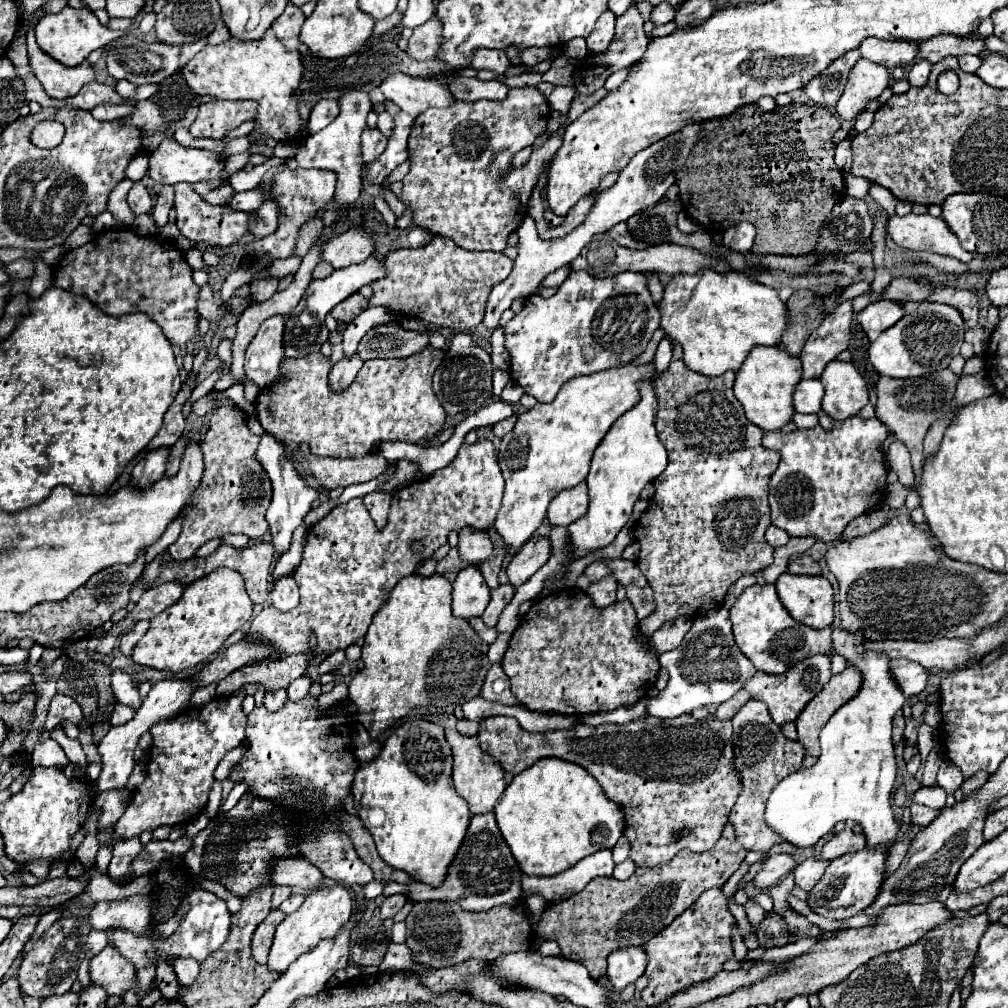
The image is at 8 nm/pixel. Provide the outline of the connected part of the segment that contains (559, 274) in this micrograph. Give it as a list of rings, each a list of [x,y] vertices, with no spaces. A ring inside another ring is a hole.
[[[569,265],[558,268],[556,271],[546,276],[540,286],[534,290],[534,294],[538,294],[542,288],[558,287],[568,277],[569,274]]]

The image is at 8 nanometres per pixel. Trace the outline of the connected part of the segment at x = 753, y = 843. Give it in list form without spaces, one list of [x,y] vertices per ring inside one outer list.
[[[758,700],[746,702],[740,708],[740,712],[732,718],[732,724],[734,724],[732,740],[734,740],[734,752],[736,752],[736,770],[742,774],[742,782],[744,782],[744,790],[740,798],[736,800],[728,818],[730,824],[734,824],[736,828],[736,838],[740,840],[740,844],[744,844],[746,850],[768,852],[774,844],[786,844],[786,853],[795,854],[798,851],[795,846],[786,842],[781,836],[776,836],[776,832],[772,832],[766,826],[764,808],[766,808],[768,796],[772,794],[772,788],[776,788],[776,784],[784,780],[784,776],[802,768],[804,746],[796,740],[788,740],[782,734],[780,726],[772,722],[766,704]]]

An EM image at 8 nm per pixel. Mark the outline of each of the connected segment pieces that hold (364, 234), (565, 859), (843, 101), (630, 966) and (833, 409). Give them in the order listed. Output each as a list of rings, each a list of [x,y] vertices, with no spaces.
[[[350,228],[348,232],[334,236],[328,244],[324,244],[322,258],[334,268],[344,268],[346,264],[366,260],[374,252],[374,244],[372,230]]]
[[[560,758],[538,760],[532,768],[514,776],[494,814],[520,870],[532,876],[556,876],[578,860],[602,848],[612,848],[624,830],[620,808],[604,796],[596,778]]]
[[[862,58],[850,72],[846,90],[834,108],[836,114],[844,120],[856,118],[870,100],[876,100],[890,86],[890,80],[888,68]]]
[[[624,946],[608,956],[608,980],[614,990],[624,990],[630,982],[636,982],[648,964],[644,946]]]
[[[832,360],[820,376],[826,396],[822,400],[822,410],[834,420],[842,422],[856,416],[868,404],[868,388],[860,372],[850,362]]]

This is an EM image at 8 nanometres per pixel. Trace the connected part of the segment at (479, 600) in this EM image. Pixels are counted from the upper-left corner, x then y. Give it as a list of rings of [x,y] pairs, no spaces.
[[[468,566],[458,572],[456,582],[452,584],[452,612],[456,618],[474,618],[482,616],[490,602],[490,588],[486,586],[478,568]]]

